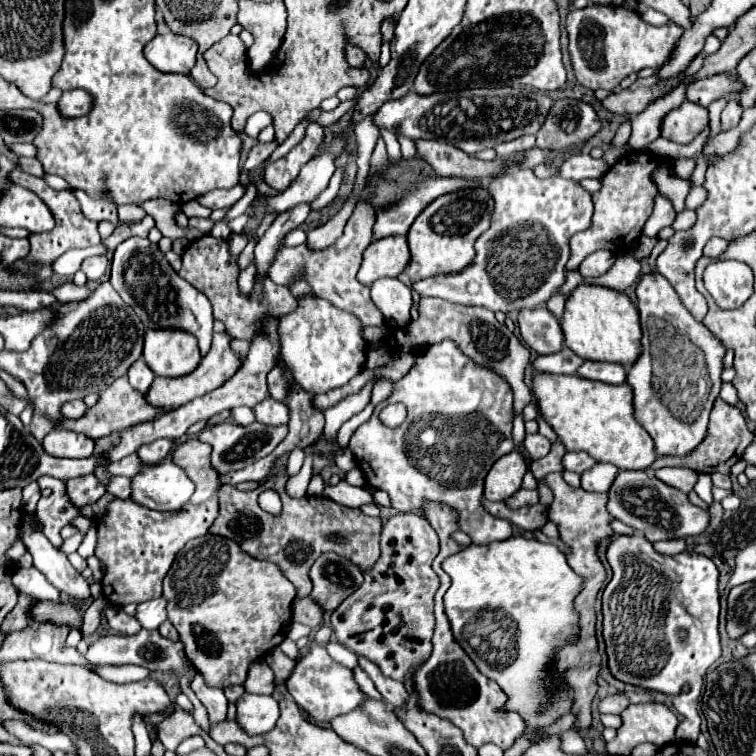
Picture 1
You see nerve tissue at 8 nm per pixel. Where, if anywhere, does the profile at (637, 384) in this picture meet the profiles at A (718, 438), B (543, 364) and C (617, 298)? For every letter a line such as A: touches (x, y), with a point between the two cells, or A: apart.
A: touches (700, 442)
B: apart
C: touches (641, 339)

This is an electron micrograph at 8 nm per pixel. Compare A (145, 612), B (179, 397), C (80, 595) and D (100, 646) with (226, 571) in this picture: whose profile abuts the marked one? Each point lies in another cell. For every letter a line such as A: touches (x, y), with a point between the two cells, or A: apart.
A: touches (166, 605)
B: apart
C: apart
D: touches (185, 651)

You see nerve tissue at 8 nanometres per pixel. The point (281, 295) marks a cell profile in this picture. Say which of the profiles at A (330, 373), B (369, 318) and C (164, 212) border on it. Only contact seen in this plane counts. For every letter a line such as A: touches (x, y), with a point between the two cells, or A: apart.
A: touches (292, 310)
B: touches (274, 282)
C: touches (198, 238)

